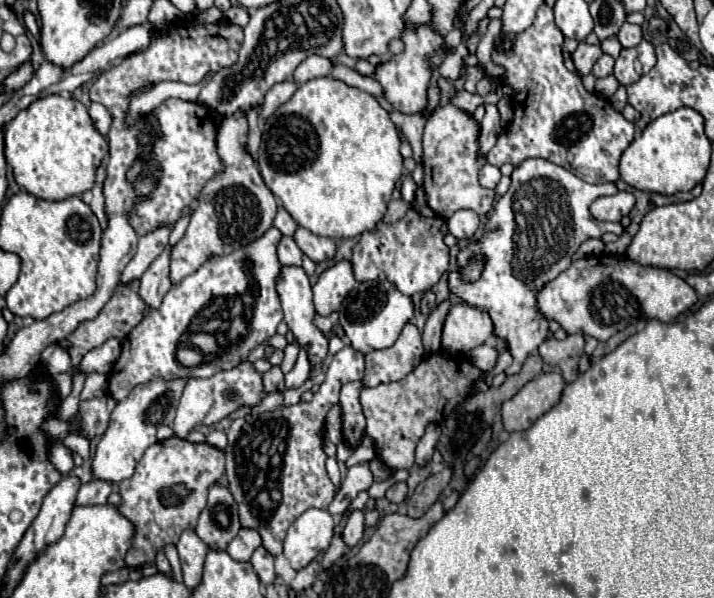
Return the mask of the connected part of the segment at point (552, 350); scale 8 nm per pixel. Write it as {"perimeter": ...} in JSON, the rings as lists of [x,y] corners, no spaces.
{"perimeter":[[[581,334],[567,336],[565,340],[547,338],[539,346],[539,356],[543,358],[545,364],[557,366],[565,382],[573,382],[579,376],[577,364],[579,364],[579,356],[583,354],[583,346],[585,346],[585,340]]]}

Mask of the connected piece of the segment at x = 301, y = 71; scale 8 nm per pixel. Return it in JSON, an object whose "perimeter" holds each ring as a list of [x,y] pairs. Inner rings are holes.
{"perimeter":[[[309,56],[301,62],[301,66],[297,66],[297,70],[293,72],[293,82],[297,86],[305,84],[307,80],[313,80],[313,78],[319,78],[319,76],[329,76],[331,72],[331,60],[327,58],[317,58],[317,56]]]}

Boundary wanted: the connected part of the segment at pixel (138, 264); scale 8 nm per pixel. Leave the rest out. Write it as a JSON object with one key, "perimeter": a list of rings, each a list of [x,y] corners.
{"perimeter":[[[161,228],[161,230],[155,230],[153,234],[139,238],[137,254],[125,266],[125,270],[121,274],[121,284],[129,284],[129,282],[139,280],[143,276],[143,272],[151,266],[151,262],[165,250],[169,234],[171,234],[169,228]]]}

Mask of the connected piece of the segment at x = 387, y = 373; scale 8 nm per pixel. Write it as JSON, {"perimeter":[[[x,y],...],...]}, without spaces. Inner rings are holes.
{"perimeter":[[[405,324],[393,346],[369,352],[365,356],[365,386],[379,386],[405,378],[423,360],[421,332],[413,324]]]}

